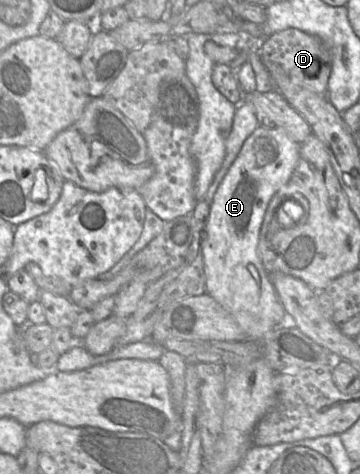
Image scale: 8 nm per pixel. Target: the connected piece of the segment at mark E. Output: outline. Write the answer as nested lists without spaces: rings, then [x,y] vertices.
[[[258,126],[250,136],[245,140],[239,154],[232,162],[230,168],[222,179],[220,185],[218,186],[212,203],[210,205],[209,219],[205,228],[205,237],[201,245],[202,259],[204,263],[204,273],[205,273],[205,293],[210,295],[215,301],[222,305],[228,312],[232,314],[242,331],[245,335],[245,340],[261,340],[264,336],[274,330],[276,326],[281,322],[285,315],[285,310],[281,304],[275,289],[270,281],[270,273],[268,273],[260,259],[258,253],[258,240],[260,228],[264,218],[264,214],[268,203],[270,202],[273,195],[283,187],[291,178],[295,167],[298,163],[300,155],[300,143],[291,139],[288,134],[282,128],[266,128]]]

